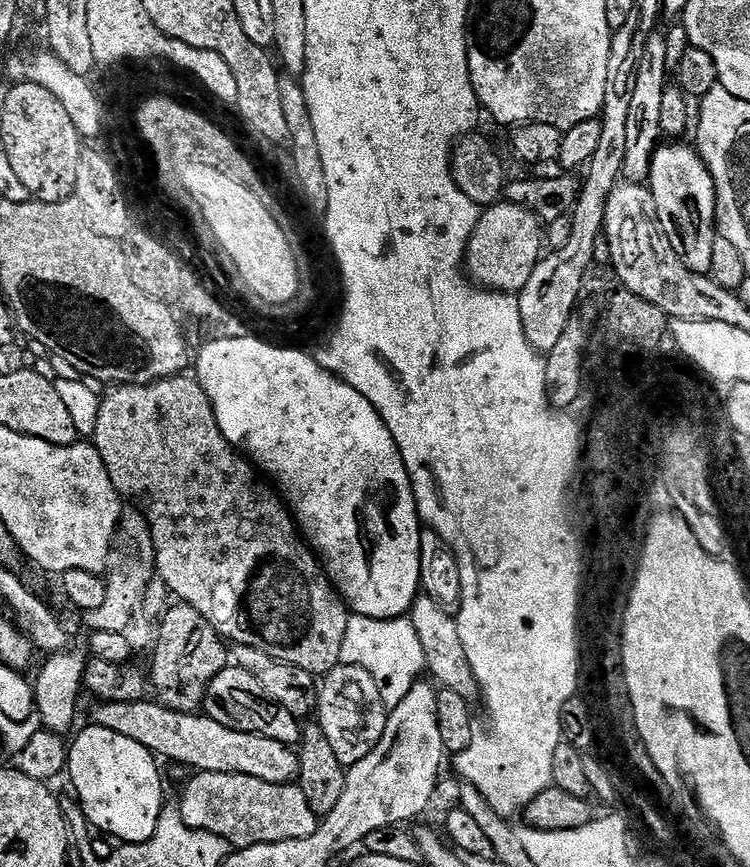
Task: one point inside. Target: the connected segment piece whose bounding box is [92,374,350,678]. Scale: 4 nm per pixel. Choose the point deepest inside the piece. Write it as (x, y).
(225, 544)

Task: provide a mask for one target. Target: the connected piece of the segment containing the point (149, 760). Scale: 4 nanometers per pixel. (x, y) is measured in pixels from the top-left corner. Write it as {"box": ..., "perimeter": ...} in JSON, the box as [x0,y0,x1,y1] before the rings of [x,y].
{"box":[67,726,166,844],"perimeter":[[[87,726],[75,733],[76,741],[71,741],[68,749],[67,779],[72,779],[75,799],[80,805],[84,819],[93,829],[105,832],[108,836],[124,844],[141,844],[156,833],[160,811],[166,806],[164,784],[160,781],[160,768],[157,757],[146,746],[134,742],[134,738],[125,738],[123,734],[114,734],[114,730]]]}

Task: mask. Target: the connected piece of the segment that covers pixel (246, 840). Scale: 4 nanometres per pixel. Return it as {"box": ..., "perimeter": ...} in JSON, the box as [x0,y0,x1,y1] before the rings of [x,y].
{"box":[178,772,316,849],"perimeter":[[[196,772],[193,777],[192,781],[189,779],[183,785],[184,797],[178,801],[182,818],[191,828],[226,838],[233,849],[301,840],[316,833],[316,812],[310,810],[306,796],[295,783],[275,784],[262,782],[262,778],[250,778],[246,774],[217,772]]]}

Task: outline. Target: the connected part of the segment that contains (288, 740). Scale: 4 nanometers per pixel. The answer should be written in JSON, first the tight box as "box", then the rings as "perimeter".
{"box":[203,666,302,746],"perimeter":[[[235,666],[223,668],[212,679],[208,693],[204,696],[203,711],[210,718],[214,718],[214,722],[222,722],[222,726],[235,732],[249,732],[262,738],[274,738],[274,742],[289,746],[300,743],[302,724],[297,716],[274,703],[262,690],[262,686],[258,686],[254,677]]]}

